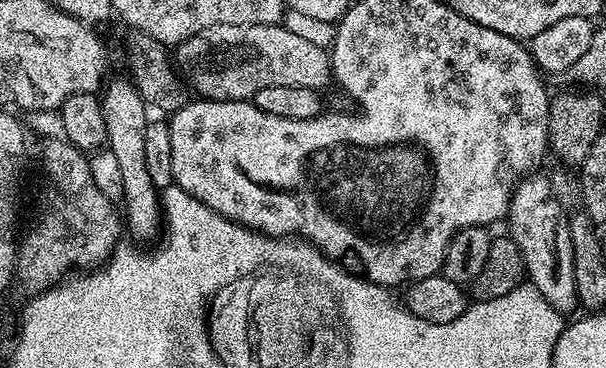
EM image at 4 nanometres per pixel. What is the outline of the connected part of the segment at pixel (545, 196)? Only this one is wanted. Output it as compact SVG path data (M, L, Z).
M539 173L522 178L514 188L507 214L508 236L523 255L526 276L535 288L563 315L578 306L575 289L574 255L572 254L569 216L553 194L548 176Z

